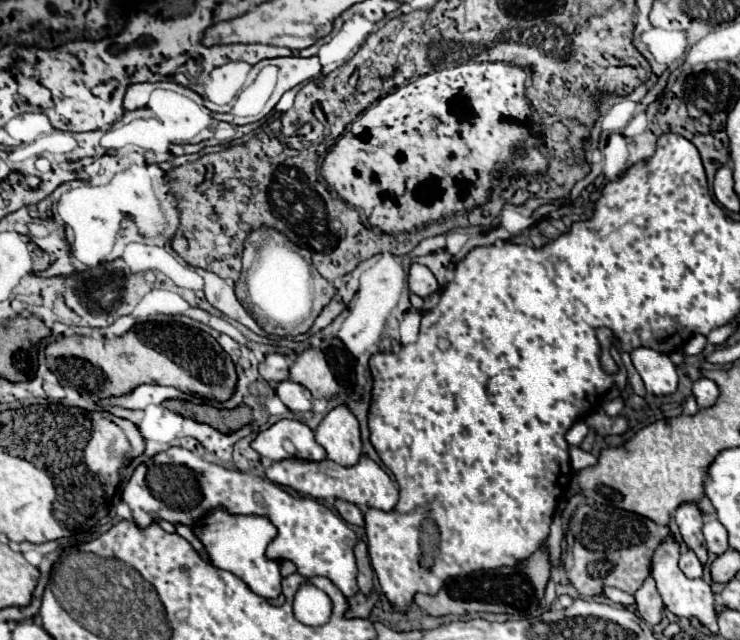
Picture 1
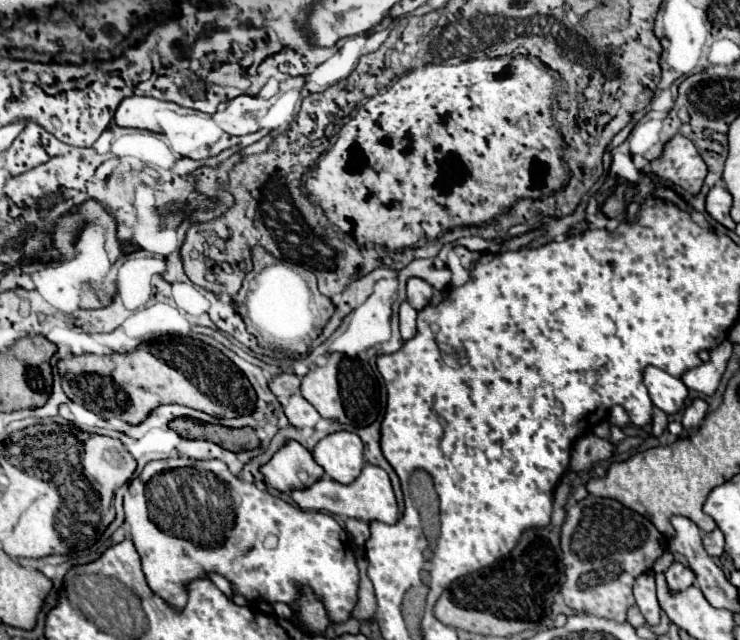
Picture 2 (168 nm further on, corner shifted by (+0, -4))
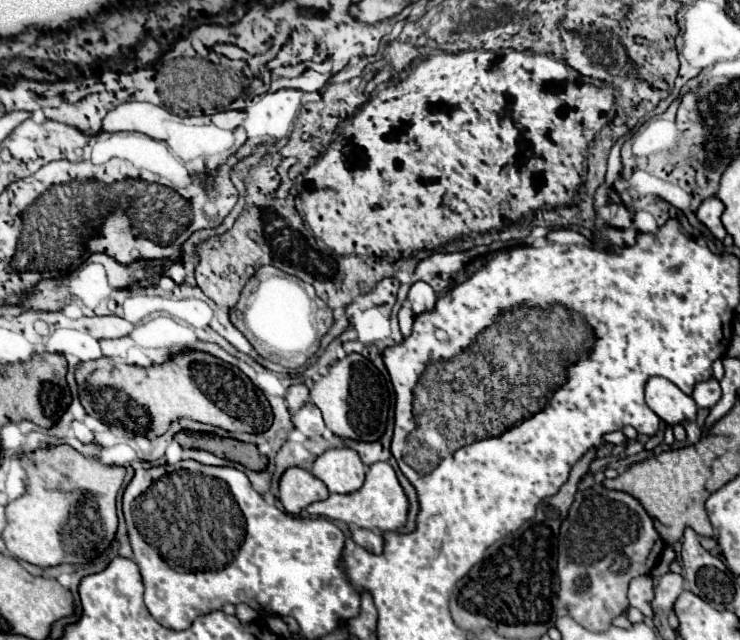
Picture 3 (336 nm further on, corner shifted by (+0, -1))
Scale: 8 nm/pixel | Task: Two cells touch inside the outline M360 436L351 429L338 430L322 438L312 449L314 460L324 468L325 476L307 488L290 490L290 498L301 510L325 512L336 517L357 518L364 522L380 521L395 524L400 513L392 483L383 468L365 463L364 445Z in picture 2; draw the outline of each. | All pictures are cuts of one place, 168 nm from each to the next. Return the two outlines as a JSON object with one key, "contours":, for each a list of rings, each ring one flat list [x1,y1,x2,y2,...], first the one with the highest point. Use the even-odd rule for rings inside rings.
{"contours":[[[346,428,328,434,311,451,316,463,324,468,326,476,341,484,350,484,365,466,362,443,356,432]],[[365,463,360,475,350,484,341,484,331,480,328,476,322,476,307,488,294,488,289,492,290,498,300,507,301,510,325,512,336,517,344,514,344,518,357,518,364,522,380,521,383,524,395,524,399,520,400,513,392,483,383,468]]]}

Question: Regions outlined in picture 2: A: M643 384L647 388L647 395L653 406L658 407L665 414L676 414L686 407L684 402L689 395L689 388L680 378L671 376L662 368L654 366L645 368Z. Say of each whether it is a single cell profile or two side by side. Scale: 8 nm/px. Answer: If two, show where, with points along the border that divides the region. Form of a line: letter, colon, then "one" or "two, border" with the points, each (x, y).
A: one

